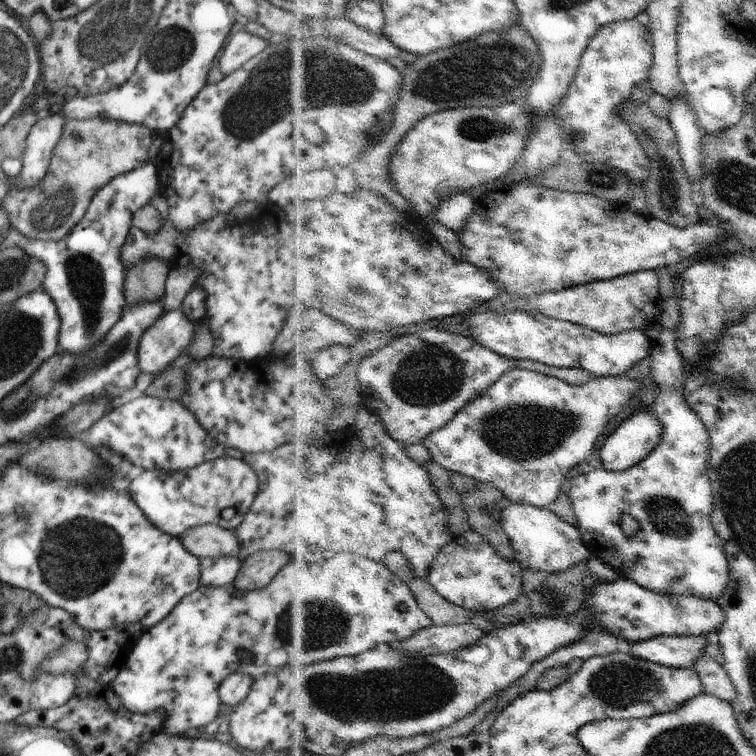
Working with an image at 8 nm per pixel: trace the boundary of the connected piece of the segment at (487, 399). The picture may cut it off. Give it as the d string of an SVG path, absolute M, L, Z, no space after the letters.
M516 369L511 373L503 376L488 392L481 396L476 402L469 404L460 414L450 423L446 428L431 434L426 439L426 446L431 450L431 454L434 455L434 461L448 470L464 473L468 476L476 478L480 482L491 482L491 484L497 489L503 491L504 496L510 498L512 502L517 503L530 503L533 505L541 506L542 508L551 508L555 500L562 495L562 486L566 482L567 478L572 478L575 474L575 469L580 462L585 462L590 459L590 454L593 454L594 448L596 448L596 440L598 436L604 432L604 428L608 426L610 420L616 418L616 414L622 412L624 404L634 396L638 394L640 390L641 379L624 378L624 376L615 377L595 377L592 380L580 386L571 386L567 382L563 382L560 378L547 376L526 369Z

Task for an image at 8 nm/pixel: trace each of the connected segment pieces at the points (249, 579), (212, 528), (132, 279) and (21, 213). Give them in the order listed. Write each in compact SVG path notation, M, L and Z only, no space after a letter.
M278 549L252 553L239 565L240 572L235 576L233 585L243 591L264 588L278 574L288 558L288 554Z
M198 525L184 531L178 540L196 558L235 557L240 552L240 543L233 529L218 525Z
M144 259L126 271L123 288L126 306L137 302L160 301L164 297L164 283L173 266L161 259Z
M108 118L68 122L51 154L50 166L43 179L22 189L10 188L1 206L12 228L28 239L62 240L87 211L94 195L114 177L149 162L148 148L155 137L144 125Z

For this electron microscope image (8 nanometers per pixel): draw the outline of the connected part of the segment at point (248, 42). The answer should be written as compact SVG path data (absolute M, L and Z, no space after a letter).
M244 28L235 32L224 46L220 62L218 62L222 74L226 76L234 72L247 60L258 56L268 45L266 40L247 32Z

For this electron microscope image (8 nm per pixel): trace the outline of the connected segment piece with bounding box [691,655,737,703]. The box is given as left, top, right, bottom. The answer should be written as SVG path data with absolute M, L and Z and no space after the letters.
M705 655L697 665L691 668L698 670L710 695L716 695L731 703L736 700L736 683L724 665L718 664L714 658Z

